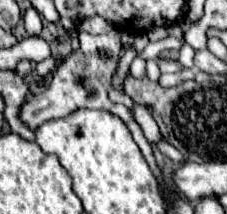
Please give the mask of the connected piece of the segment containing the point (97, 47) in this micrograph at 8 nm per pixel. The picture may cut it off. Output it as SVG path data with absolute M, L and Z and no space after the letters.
M61 18L61 26L65 30L76 32L81 48L77 52L73 52L55 72L53 72L53 80L49 84L49 88L45 88L43 92L35 92L29 94L27 102L19 108L19 118L23 124L27 124L31 130L35 130L39 124L53 120L53 118L63 118L67 114L71 114L75 108L103 108L112 114L119 116L125 124L127 124L133 139L139 146L147 164L151 166L151 170L155 172L155 176L161 180L161 172L157 168L155 156L151 152L151 146L147 142L141 127L133 118L132 110L124 105L114 104L110 101L108 92L109 84L111 84L111 76L117 68L117 58L121 52L121 40L119 40L119 30L111 30L109 34L87 34L81 31L77 24L73 24L71 18Z

